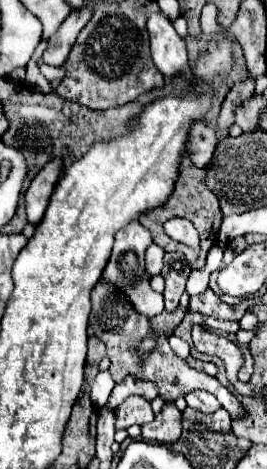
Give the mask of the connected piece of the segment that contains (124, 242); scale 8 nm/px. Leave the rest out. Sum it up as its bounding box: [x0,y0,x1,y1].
[102,221,164,319]

